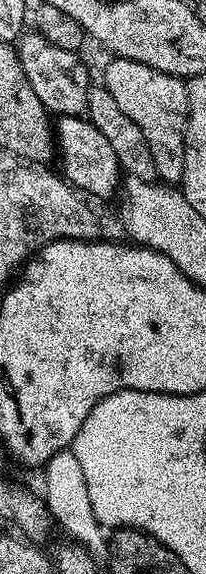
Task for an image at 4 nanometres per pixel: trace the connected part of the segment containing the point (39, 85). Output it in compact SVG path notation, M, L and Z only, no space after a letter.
M34 31L24 32L20 36L17 52L21 71L25 71L25 79L29 79L29 87L33 87L37 99L41 99L48 113L59 117L77 117L86 114L93 81L87 74L87 65L79 58L78 52L65 51L65 47L53 44Z

